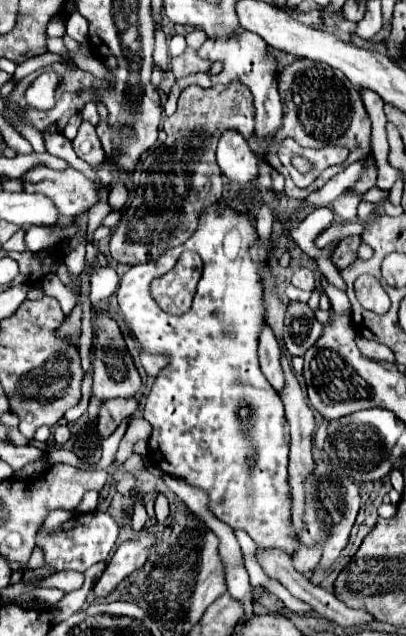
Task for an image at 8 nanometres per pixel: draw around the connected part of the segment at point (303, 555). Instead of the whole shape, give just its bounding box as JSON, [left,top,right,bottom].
[293,544,321,572]

